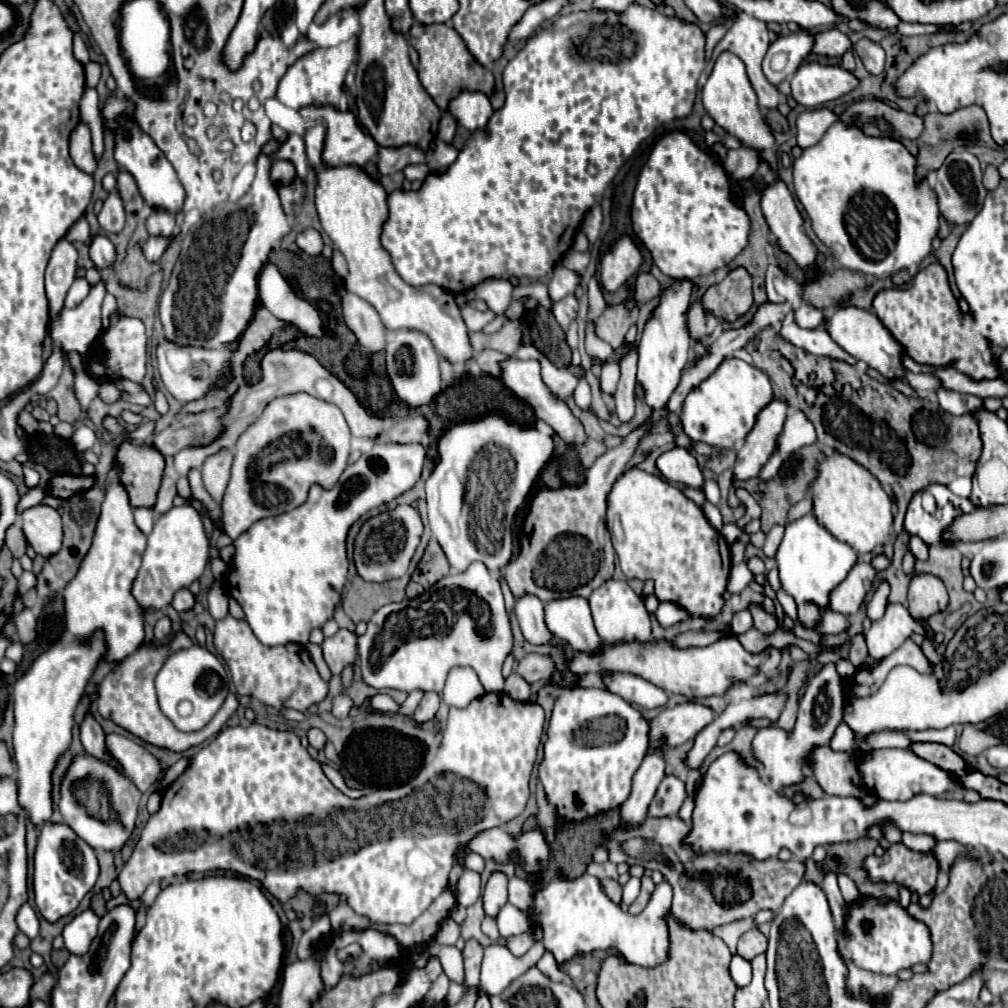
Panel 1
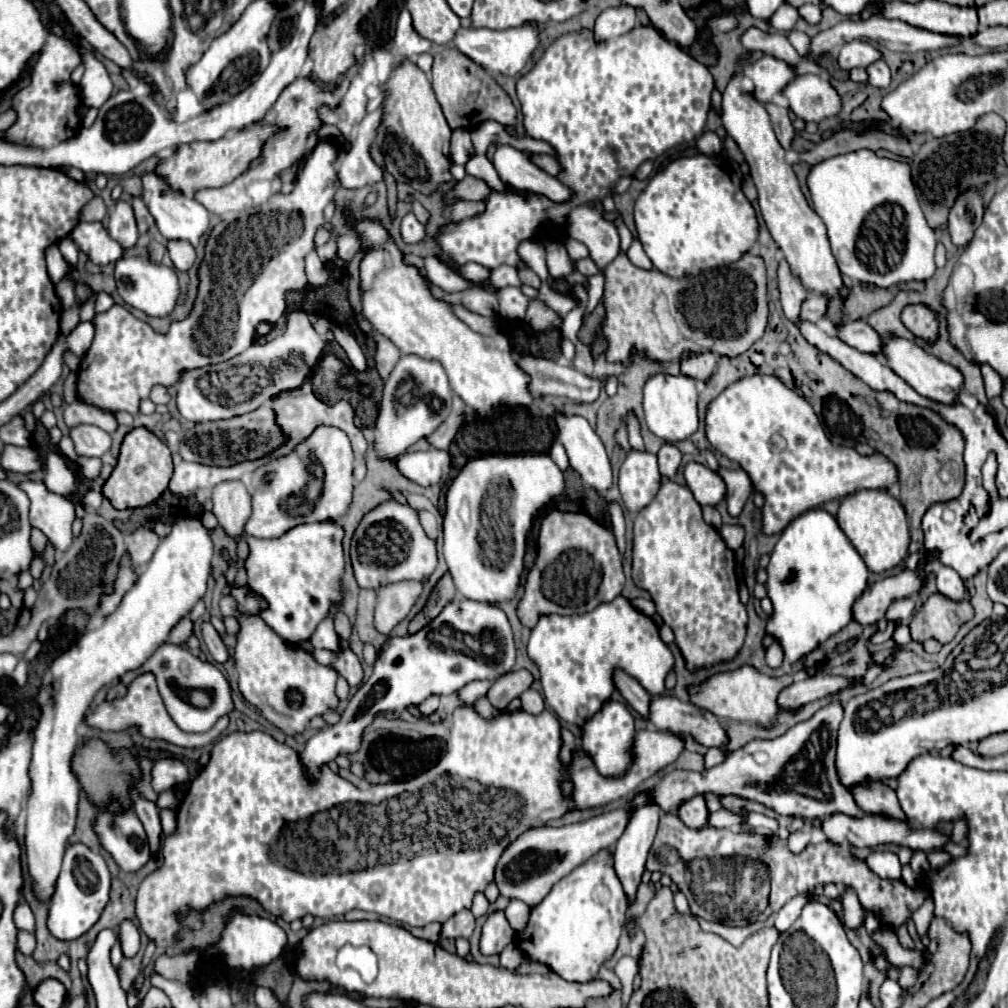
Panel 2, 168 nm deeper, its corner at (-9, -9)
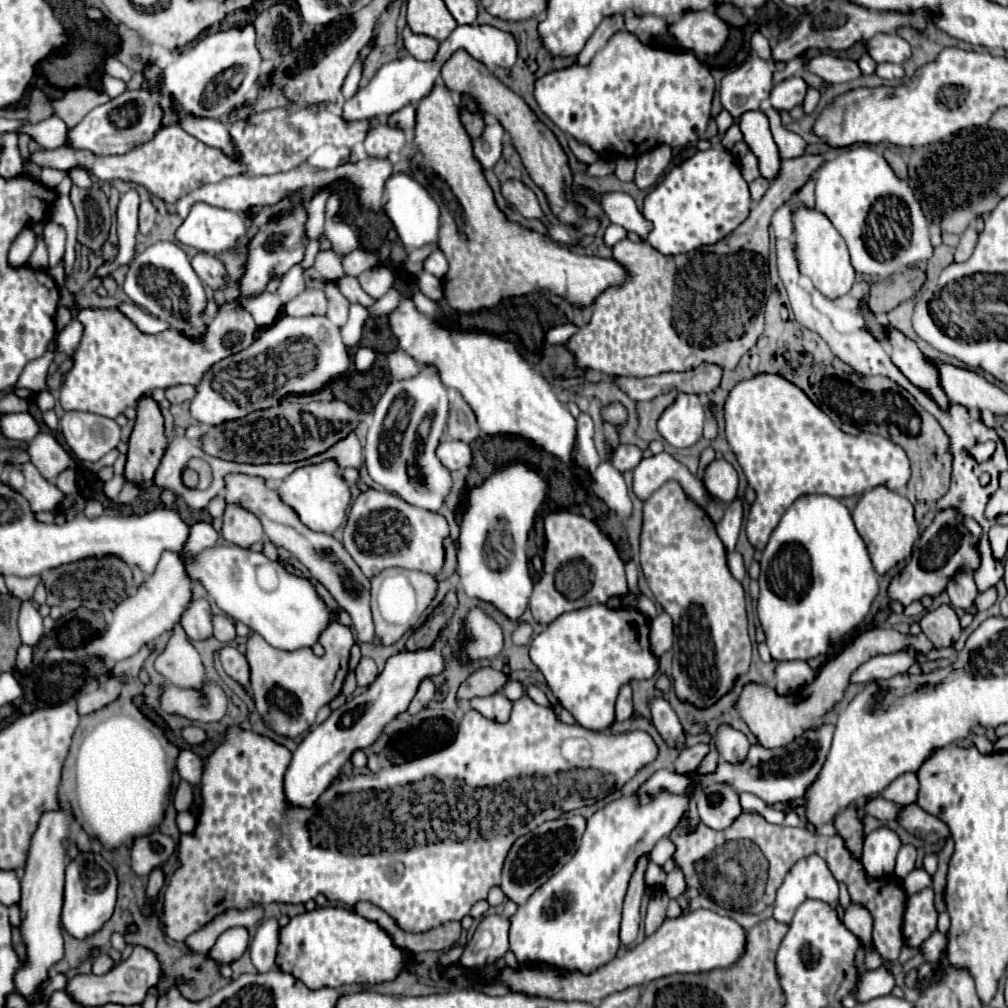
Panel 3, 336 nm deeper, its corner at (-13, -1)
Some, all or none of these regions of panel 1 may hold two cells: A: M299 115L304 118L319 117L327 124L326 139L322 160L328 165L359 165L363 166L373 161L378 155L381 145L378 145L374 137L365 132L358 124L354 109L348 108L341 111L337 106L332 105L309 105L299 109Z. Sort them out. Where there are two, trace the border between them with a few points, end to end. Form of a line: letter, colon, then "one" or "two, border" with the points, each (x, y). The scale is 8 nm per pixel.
A: one

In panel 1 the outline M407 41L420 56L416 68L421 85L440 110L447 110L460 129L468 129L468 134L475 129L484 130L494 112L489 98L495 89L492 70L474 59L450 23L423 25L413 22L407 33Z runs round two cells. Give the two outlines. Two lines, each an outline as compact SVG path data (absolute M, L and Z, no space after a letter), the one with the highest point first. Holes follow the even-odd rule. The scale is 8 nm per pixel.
M413 22L407 33L407 41L420 56L416 68L421 85L434 99L440 110L447 110L450 99L458 96L458 92L462 92L464 89L479 91L485 93L486 96L493 93L495 77L493 77L492 70L480 65L474 59L462 37L450 23L423 25Z
M464 89L450 99L447 111L457 121L458 127L466 127L469 134L475 129L484 130L494 112L490 104L490 98L485 93Z

